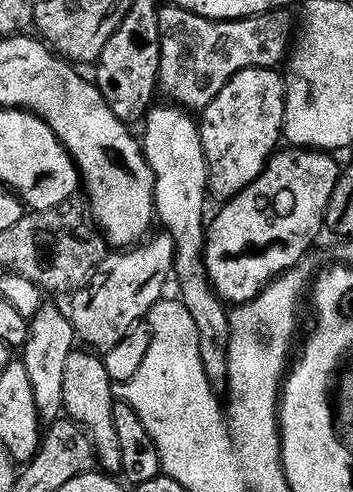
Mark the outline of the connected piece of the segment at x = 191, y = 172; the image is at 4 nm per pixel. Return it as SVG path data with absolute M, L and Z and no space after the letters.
M160 105L154 106L150 110L149 114L145 116L143 120L143 128L145 127L145 139L143 135L143 150L145 153L145 159L149 163L149 167L153 171L153 178L157 180L155 185L155 215L161 223L167 234L173 239L175 245L175 253L173 254L173 273L175 276L175 287L181 290L179 294L179 301L187 309L187 313L191 313L191 321L195 321L195 329L199 329L199 353L203 357L203 369L207 373L207 379L210 385L214 389L221 389L228 384L229 381L229 350L231 349L231 321L229 320L230 308L226 306L220 295L217 294L216 289L213 288L213 282L209 280L209 274L207 273L207 265L205 264L205 237L207 234L207 215L205 219L205 194L210 194L211 188L209 185L209 161L205 157L205 146L201 140L201 129L198 120L194 118L188 110L182 109L176 105L168 105L169 107L160 107Z

